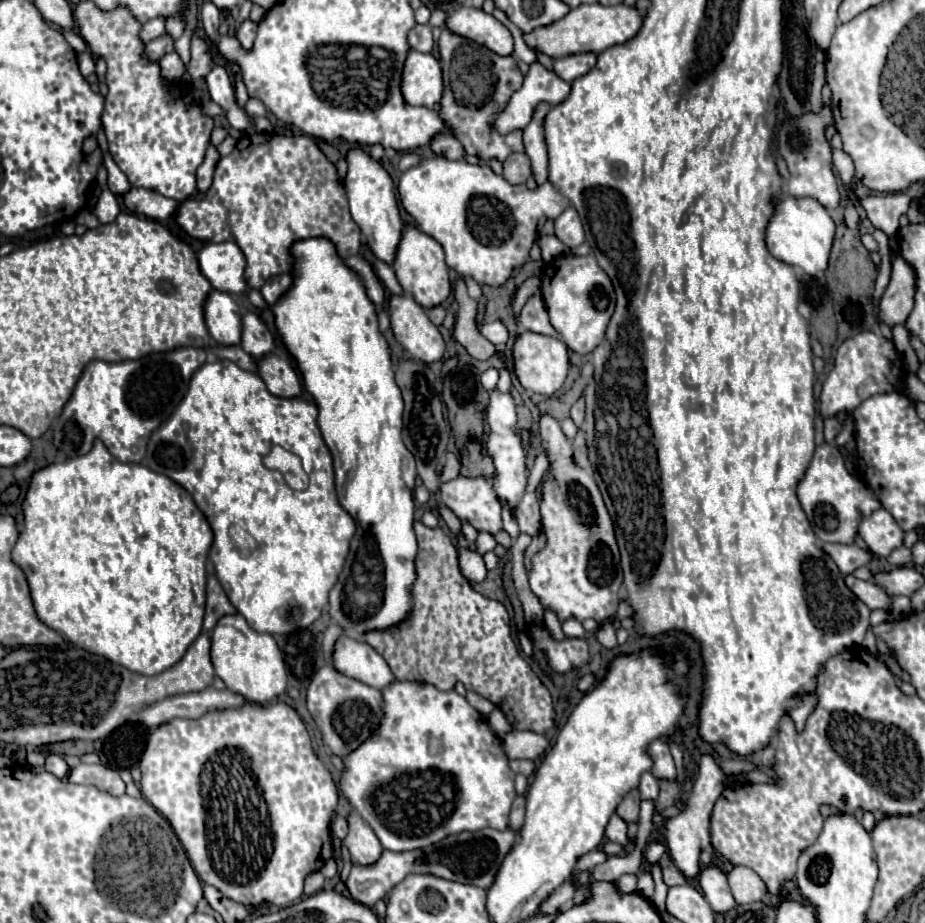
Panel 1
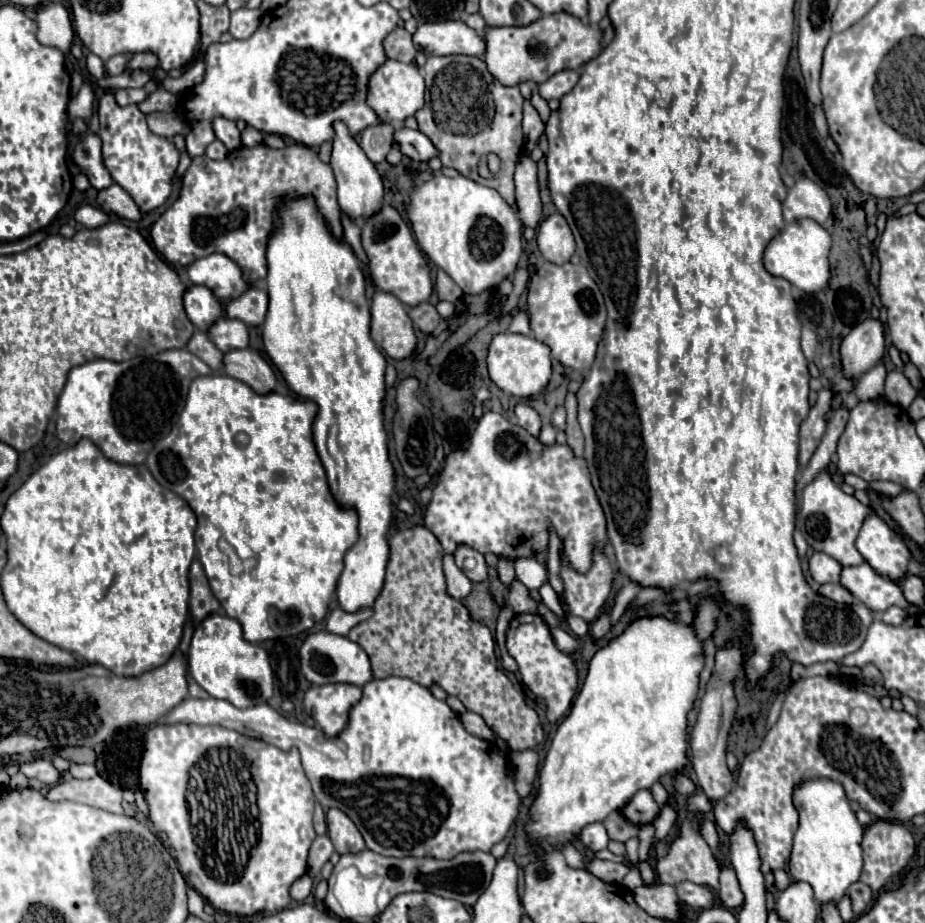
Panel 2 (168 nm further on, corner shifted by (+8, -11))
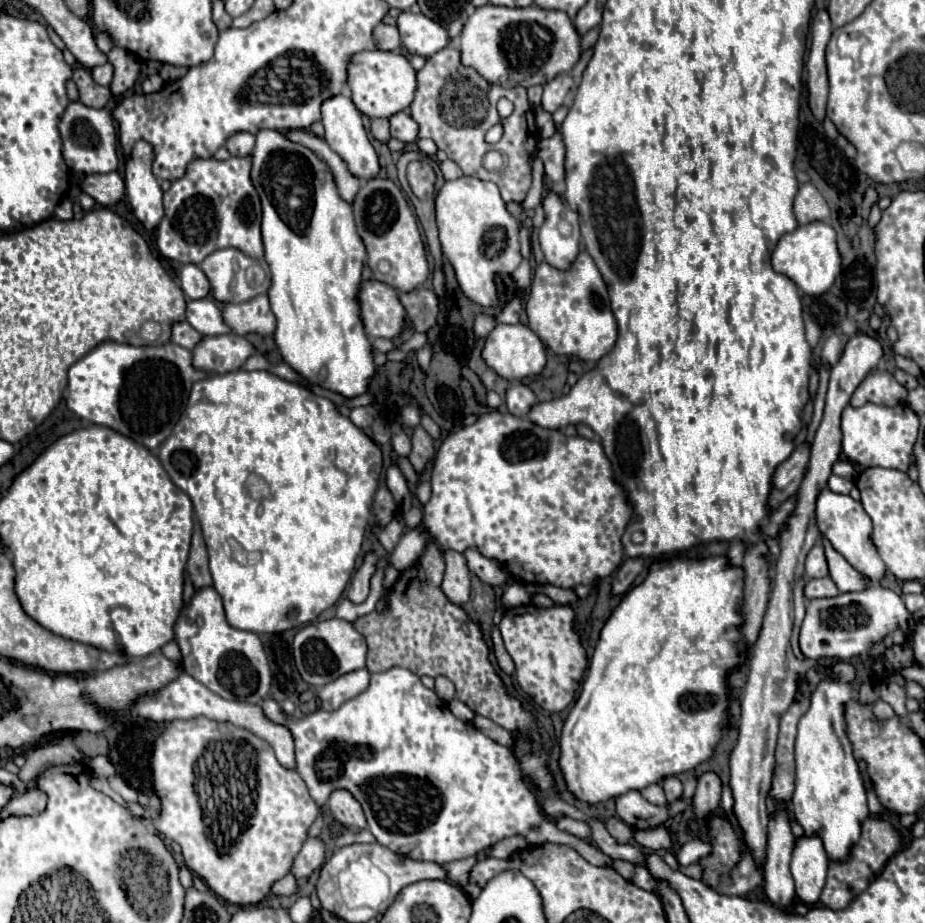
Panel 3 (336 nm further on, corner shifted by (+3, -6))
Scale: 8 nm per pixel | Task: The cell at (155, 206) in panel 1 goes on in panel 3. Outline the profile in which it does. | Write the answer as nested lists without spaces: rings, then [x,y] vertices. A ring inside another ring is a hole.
[[[119,172],[85,176],[81,188],[91,198],[95,198],[95,202],[99,202],[101,206],[115,206],[125,198],[125,184]]]

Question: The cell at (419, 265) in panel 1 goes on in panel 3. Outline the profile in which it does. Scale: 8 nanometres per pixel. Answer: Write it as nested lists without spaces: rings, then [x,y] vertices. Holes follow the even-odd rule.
[[[383,178],[365,182],[353,202],[355,224],[361,240],[367,248],[367,264],[373,270],[375,280],[393,286],[397,292],[413,292],[429,278],[429,262],[417,220],[403,198],[401,190]]]

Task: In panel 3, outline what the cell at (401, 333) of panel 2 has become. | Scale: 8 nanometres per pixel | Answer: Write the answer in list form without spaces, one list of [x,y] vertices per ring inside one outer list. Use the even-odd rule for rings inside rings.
[[[367,280],[361,284],[359,300],[363,326],[371,338],[393,340],[403,332],[405,308],[395,288],[377,280]]]

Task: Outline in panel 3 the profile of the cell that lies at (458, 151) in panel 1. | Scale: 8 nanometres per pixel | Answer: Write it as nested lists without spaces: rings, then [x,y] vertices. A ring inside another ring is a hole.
[[[399,112],[399,114],[391,116],[389,120],[391,120],[391,136],[393,138],[397,138],[405,144],[411,144],[411,142],[419,140],[417,122],[407,112]]]

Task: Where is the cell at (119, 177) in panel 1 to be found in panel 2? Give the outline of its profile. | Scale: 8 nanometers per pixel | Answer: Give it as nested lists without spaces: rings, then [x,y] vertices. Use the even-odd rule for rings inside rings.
[[[86,131],[82,135],[76,135],[72,159],[78,169],[88,177],[92,187],[106,189],[108,185],[112,185],[112,177],[102,159],[102,139],[98,133]]]

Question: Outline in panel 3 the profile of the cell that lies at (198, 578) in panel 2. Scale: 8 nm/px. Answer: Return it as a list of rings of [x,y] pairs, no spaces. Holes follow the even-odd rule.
[[[195,524],[191,552],[189,552],[189,560],[187,560],[187,572],[189,572],[189,578],[195,588],[209,588],[213,584],[209,564],[207,564],[207,550],[205,550],[205,542],[203,542],[199,524]]]

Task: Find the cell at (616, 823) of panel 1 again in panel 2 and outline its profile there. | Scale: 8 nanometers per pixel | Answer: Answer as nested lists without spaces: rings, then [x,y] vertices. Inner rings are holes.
[[[590,823],[590,825],[582,827],[578,841],[592,851],[600,851],[600,849],[606,849],[610,839],[608,839],[608,833],[606,833],[602,823]]]

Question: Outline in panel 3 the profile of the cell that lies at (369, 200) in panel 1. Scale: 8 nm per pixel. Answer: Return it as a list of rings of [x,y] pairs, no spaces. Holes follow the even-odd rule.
[[[343,90],[343,94],[323,102],[321,114],[323,114],[323,126],[325,126],[325,142],[333,148],[333,152],[337,152],[347,162],[349,172],[363,182],[377,178],[379,176],[379,160],[367,138],[367,132],[365,132],[363,120],[361,120],[361,112],[357,112],[357,108],[349,96],[349,90]]]

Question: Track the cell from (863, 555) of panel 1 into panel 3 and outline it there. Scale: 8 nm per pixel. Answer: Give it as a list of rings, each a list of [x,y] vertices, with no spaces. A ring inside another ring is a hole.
[[[817,542],[811,548],[811,552],[807,554],[805,574],[809,578],[825,578],[825,576],[829,576],[829,566],[827,566],[827,558],[825,558],[825,550],[823,550],[821,542]]]

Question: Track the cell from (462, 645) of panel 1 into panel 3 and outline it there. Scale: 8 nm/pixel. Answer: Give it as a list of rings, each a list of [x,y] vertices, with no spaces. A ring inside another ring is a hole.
[[[429,542],[419,560],[411,568],[403,570],[399,580],[387,592],[385,610],[357,618],[357,632],[365,636],[369,646],[367,670],[383,672],[393,666],[401,666],[417,676],[447,676],[457,688],[457,698],[475,714],[491,718],[507,730],[531,736],[535,730],[531,712],[527,712],[523,704],[509,694],[501,676],[489,662],[489,646],[481,628],[471,622],[461,606],[453,604],[443,594],[443,572],[443,552],[437,542]]]

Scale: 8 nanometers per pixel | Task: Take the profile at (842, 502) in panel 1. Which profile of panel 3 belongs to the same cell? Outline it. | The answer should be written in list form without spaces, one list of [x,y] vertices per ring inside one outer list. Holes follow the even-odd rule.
[[[827,486],[821,488],[819,496],[817,496],[817,504],[815,504],[815,524],[821,532],[821,536],[825,540],[831,542],[831,546],[851,564],[855,566],[859,572],[863,572],[865,576],[869,576],[873,582],[879,582],[885,574],[885,566],[883,560],[879,558],[873,542],[869,540],[871,534],[871,520],[865,514],[863,506],[853,500],[847,494],[837,494],[831,492]]]

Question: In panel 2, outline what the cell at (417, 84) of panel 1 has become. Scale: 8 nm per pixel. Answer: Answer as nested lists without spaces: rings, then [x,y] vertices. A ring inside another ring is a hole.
[[[386,59],[368,79],[366,103],[374,109],[378,119],[390,123],[402,123],[406,117],[414,115],[424,105],[424,77],[414,63],[400,63]]]

